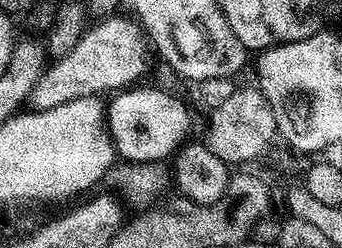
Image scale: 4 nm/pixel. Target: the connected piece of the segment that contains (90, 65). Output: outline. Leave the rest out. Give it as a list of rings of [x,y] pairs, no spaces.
[[[133,18],[130,19],[106,19],[95,27],[94,24],[87,26],[72,50],[55,58],[43,71],[40,81],[36,81],[33,106],[39,111],[47,111],[89,95],[101,96],[101,91],[117,93],[137,84],[141,80],[138,78],[146,71],[148,39],[142,27]]]

